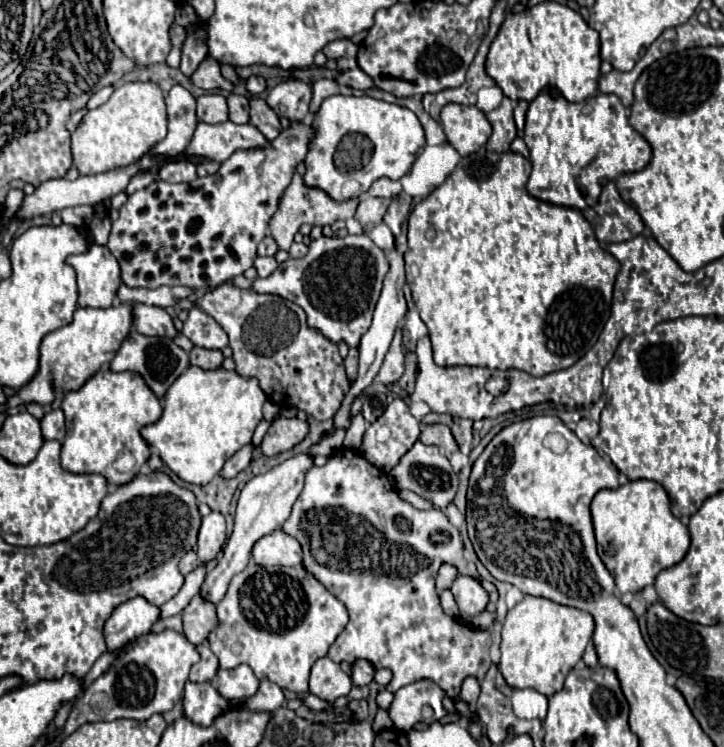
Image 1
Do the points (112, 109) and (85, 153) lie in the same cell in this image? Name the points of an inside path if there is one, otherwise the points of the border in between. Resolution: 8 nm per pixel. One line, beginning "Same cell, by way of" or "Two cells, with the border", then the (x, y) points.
Same cell, by way of (96, 148)

